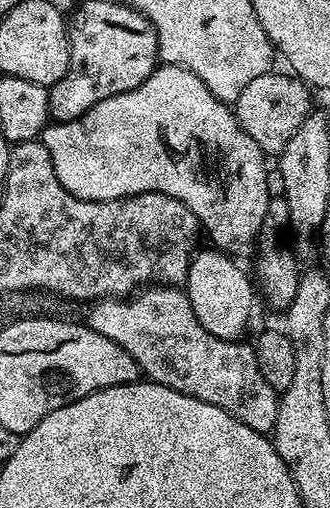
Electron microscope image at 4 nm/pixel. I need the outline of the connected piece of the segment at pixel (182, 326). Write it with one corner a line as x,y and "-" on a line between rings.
153,284
126,298
103,299
89,310
89,328
126,348
147,381
214,404
214,408
222,408
222,412
246,424
246,428
271,435
278,420
280,399
277,390
266,384
262,368
258,368
255,345
210,336
198,324
198,316
194,316
194,308
183,289

